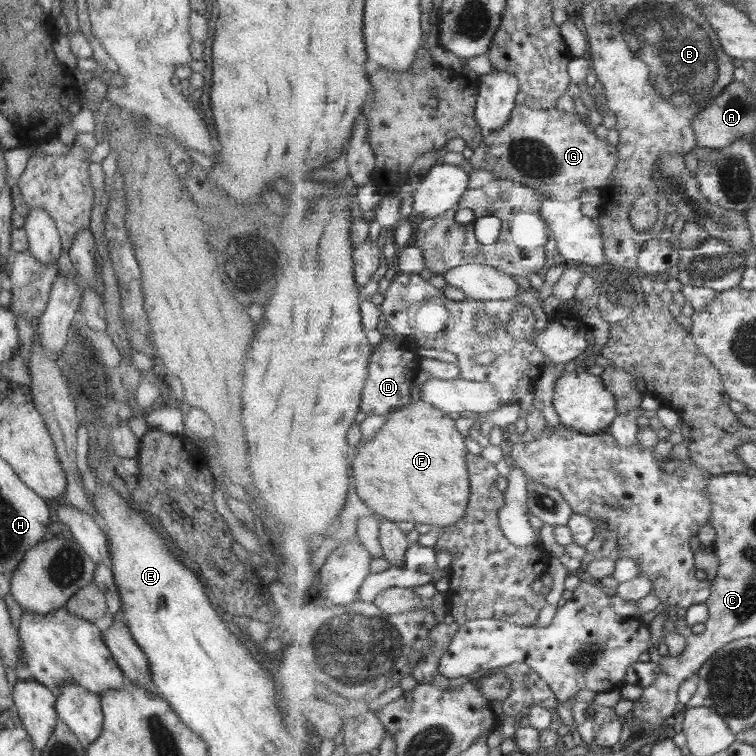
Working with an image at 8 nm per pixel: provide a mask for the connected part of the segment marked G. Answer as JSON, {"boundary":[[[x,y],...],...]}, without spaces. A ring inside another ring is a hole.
{"boundary":[[[517,105],[510,121],[496,131],[491,131],[481,140],[481,146],[473,151],[468,163],[474,170],[487,170],[497,179],[512,179],[543,194],[544,200],[569,202],[579,199],[581,192],[592,188],[602,191],[609,184],[619,162],[617,146],[611,146],[606,139],[597,138],[588,122],[575,112],[568,113],[556,108],[529,108]]]}

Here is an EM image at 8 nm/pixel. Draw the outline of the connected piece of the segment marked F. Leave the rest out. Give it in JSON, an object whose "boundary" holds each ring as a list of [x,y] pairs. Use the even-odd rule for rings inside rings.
{"boundary":[[[416,401],[396,409],[351,459],[358,498],[393,522],[454,525],[466,515],[472,497],[465,438],[449,414],[428,402]]]}

